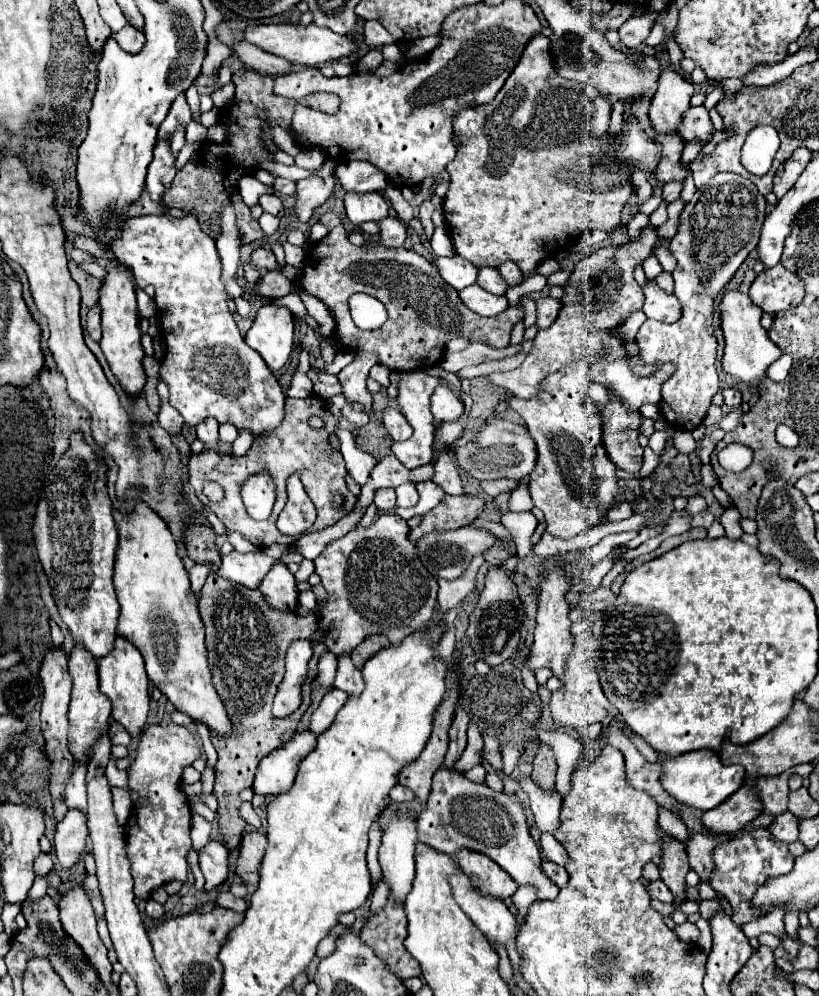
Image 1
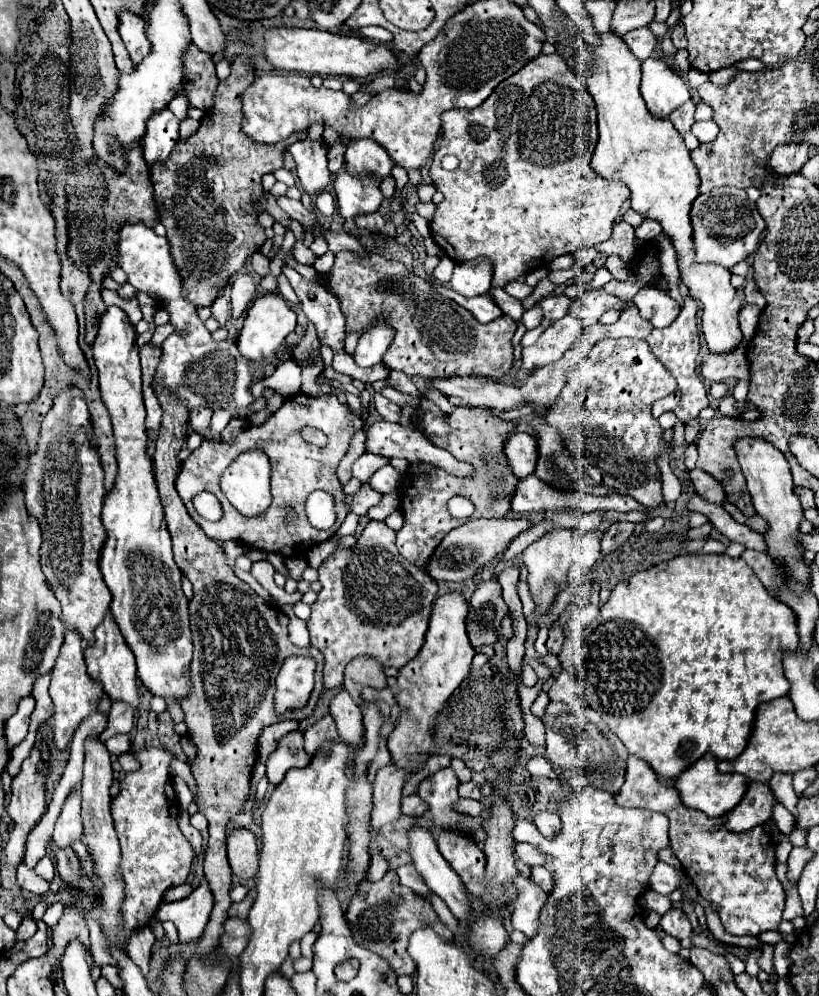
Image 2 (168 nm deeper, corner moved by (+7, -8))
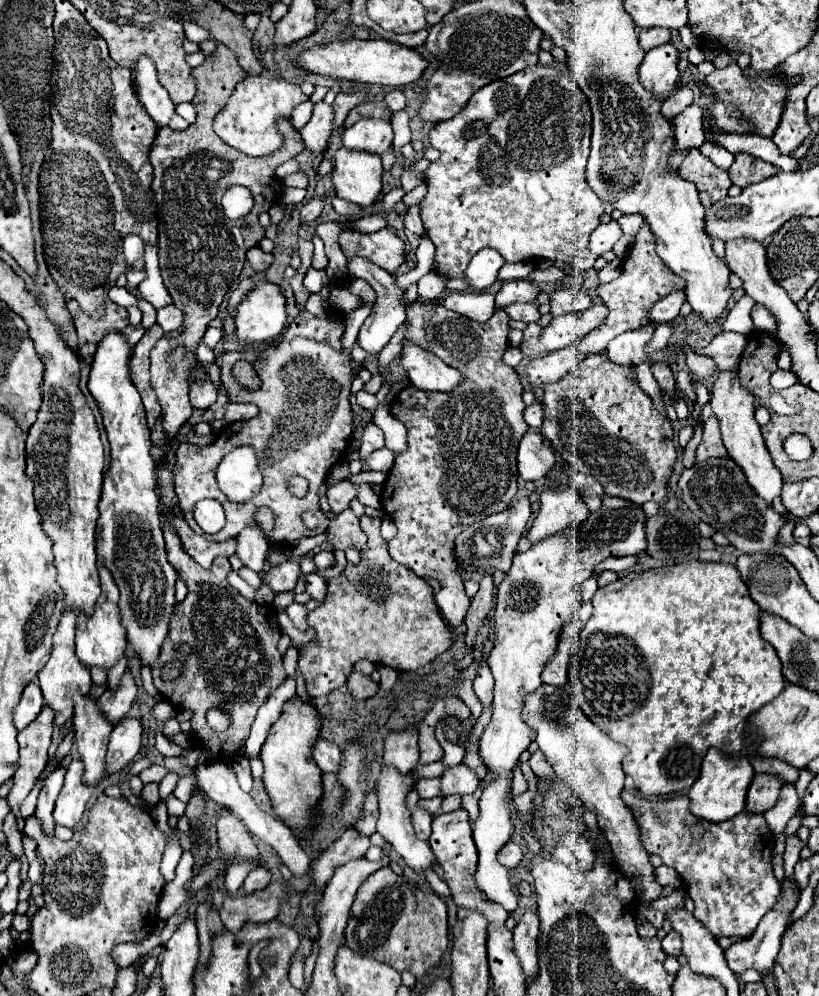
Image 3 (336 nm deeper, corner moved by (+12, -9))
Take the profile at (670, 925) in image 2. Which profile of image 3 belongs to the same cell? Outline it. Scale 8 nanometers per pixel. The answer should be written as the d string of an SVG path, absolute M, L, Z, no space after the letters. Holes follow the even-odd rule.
M670 930L670 932L664 936L664 940L662 940L662 948L664 948L666 954L678 956L678 954L680 954L680 936L678 936L678 932Z

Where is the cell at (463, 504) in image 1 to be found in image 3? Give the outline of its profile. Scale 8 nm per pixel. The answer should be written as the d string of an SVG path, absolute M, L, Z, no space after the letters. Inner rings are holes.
M416 300L406 308L406 334L404 340L418 344L424 350L436 354L444 364L464 372L464 384L452 392L422 392L414 386L404 388L392 400L390 412L408 430L408 450L396 456L394 466L388 474L388 482L382 486L380 502L384 512L392 518L398 534L388 542L390 556L410 568L418 576L432 576L440 582L440 594L436 594L436 606L448 630L458 634L464 624L464 616L470 608L470 598L464 592L462 578L458 576L456 560L452 560L452 540L470 524L504 512L516 490L518 490L518 470L516 470L516 448L520 438L526 434L528 424L522 418L522 382L514 368L502 362L508 336L508 320L502 310L496 310L488 322L468 320L440 304Z

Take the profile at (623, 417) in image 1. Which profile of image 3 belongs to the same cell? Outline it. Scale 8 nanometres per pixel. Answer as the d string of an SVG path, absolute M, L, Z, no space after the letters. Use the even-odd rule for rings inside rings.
M590 354L556 384L548 384L548 388L544 388L542 434L570 466L594 476L608 496L618 496L638 506L650 500L658 504L664 502L666 484L676 462L674 432L670 422L654 412L650 396L632 378L632 366L616 364L604 354Z

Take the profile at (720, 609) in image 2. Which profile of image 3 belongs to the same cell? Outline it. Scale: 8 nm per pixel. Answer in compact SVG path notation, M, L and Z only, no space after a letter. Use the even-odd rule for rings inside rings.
M688 560L676 566L664 566L656 570L646 572L630 572L616 582L598 588L598 592L592 598L594 612L592 618L584 624L580 632L578 646L570 652L568 672L570 672L570 698L584 710L584 714L602 728L614 742L628 748L628 754L622 760L622 768L628 776L632 776L634 786L646 794L646 796L660 796L660 794L672 794L682 792L692 786L692 782L698 778L702 758L708 748L718 748L720 752L734 756L740 754L754 736L746 730L748 716L756 710L760 710L764 704L772 702L784 688L786 680L782 674L780 658L776 656L776 650L772 644L768 644L760 636L760 606L750 598L748 586L742 582L740 572L734 564L724 562L702 562L702 560Z

